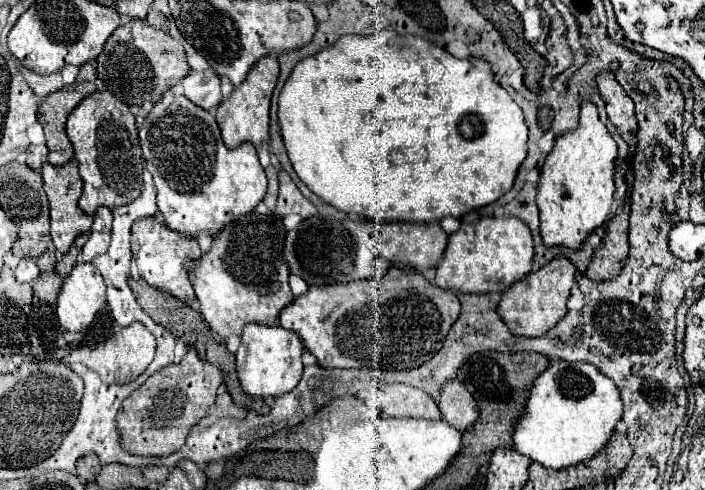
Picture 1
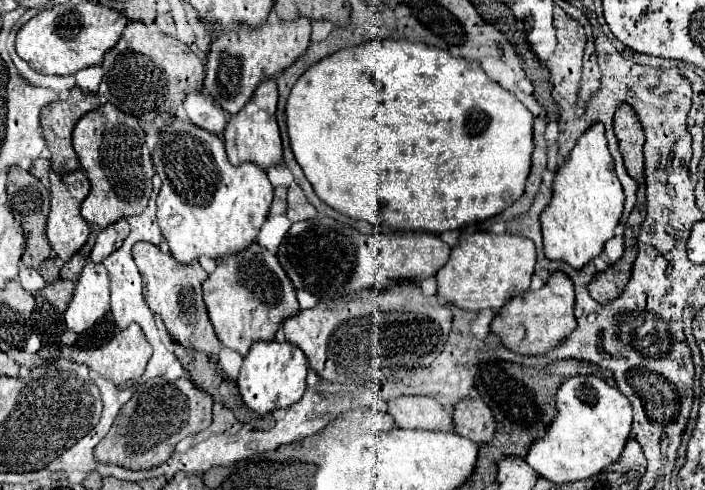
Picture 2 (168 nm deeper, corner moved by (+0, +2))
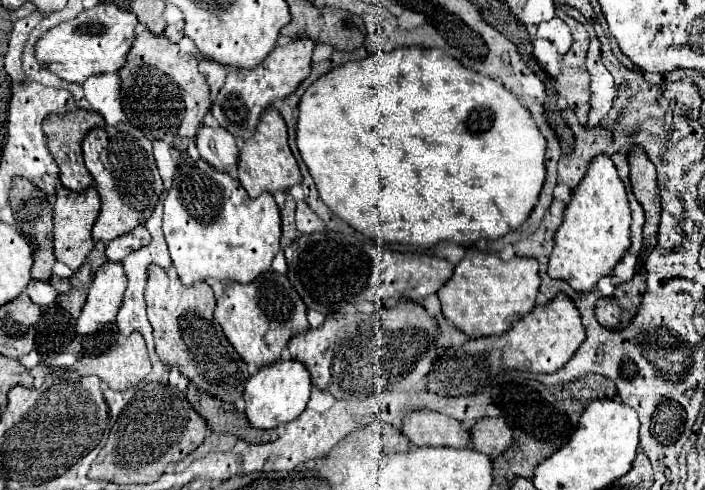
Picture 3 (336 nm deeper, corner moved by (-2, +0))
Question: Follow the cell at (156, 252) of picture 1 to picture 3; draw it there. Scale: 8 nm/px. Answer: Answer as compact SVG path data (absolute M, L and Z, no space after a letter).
M150 265L144 297L148 305L148 321L154 327L158 357L166 365L178 367L182 375L196 383L198 389L208 391L222 401L234 403L236 397L242 395L244 383L250 373L242 357L226 339L222 327L212 317L216 305L212 287L206 281L188 287L180 279L170 279L166 269Z

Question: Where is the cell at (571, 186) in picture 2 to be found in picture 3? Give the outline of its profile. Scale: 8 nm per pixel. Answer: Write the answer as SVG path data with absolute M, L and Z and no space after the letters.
M606 153L596 155L578 187L572 191L572 199L564 209L562 223L554 233L554 249L548 261L548 275L564 279L572 289L588 293L596 287L602 275L610 275L616 261L630 247L630 205L626 187L618 179L614 163Z

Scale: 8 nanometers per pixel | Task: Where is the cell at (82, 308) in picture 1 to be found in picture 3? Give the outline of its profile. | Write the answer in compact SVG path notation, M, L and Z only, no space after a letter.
M106 261L94 275L94 281L88 289L86 303L76 321L76 333L88 335L116 319L120 309L120 299L124 295L126 279L120 263Z

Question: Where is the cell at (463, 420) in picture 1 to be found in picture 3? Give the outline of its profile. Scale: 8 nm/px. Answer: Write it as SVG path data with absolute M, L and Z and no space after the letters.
M502 417L478 419L472 425L470 435L472 435L474 449L488 455L488 457L496 457L512 445L512 431L504 423Z

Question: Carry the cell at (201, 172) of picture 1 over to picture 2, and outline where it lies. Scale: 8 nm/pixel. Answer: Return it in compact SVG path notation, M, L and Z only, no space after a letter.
M174 117L160 135L152 159L164 183L156 199L158 225L176 261L184 265L200 257L218 261L226 255L238 255L258 239L274 197L272 183L258 165L234 167L226 157L222 139L184 123L180 117Z

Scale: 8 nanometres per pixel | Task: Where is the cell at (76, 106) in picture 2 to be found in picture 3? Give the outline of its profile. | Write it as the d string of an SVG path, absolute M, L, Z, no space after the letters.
M74 109L66 115L48 115L42 123L44 135L48 139L48 149L54 155L58 169L60 169L60 181L64 187L72 189L72 191L84 191L86 187L90 187L94 183L92 175L88 173L84 159L82 159L82 139L84 135L92 129L92 127L102 127L104 125L104 117L96 111L88 111L88 109Z

